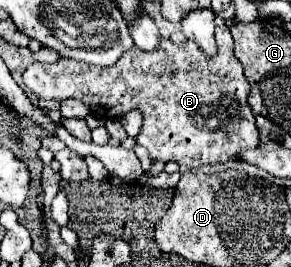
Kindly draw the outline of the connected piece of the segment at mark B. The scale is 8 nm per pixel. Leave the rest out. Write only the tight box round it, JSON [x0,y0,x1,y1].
[22,38,258,168]

